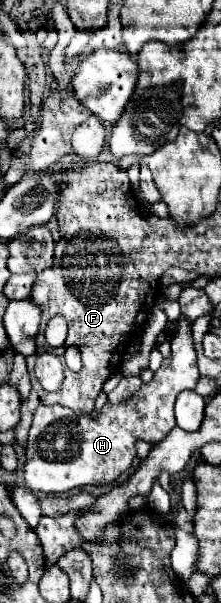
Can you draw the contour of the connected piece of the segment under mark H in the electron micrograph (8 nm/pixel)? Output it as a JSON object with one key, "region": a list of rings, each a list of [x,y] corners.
{"region":[[[181,318],[177,334],[171,338],[171,356],[163,360],[153,380],[149,384],[141,384],[141,388],[125,402],[121,404],[107,402],[97,416],[77,414],[65,406],[39,406],[35,410],[33,424],[29,430],[29,440],[27,440],[27,462],[23,470],[27,488],[31,488],[33,492],[43,492],[43,494],[63,494],[81,486],[115,484],[119,476],[131,468],[137,456],[137,446],[135,446],[137,440],[159,444],[175,428],[175,414],[173,414],[175,398],[183,390],[193,390],[197,380],[199,380],[199,370],[197,370],[197,354],[195,354],[193,338],[191,338],[191,324],[185,318]]]}

